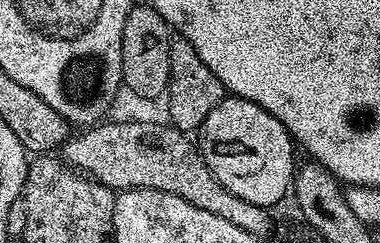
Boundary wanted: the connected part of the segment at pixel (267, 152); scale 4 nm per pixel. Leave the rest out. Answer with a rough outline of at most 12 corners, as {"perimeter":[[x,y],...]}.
{"perimeter":[[224,97],[199,126],[213,177],[241,201],[288,198],[297,147],[261,105]]}

